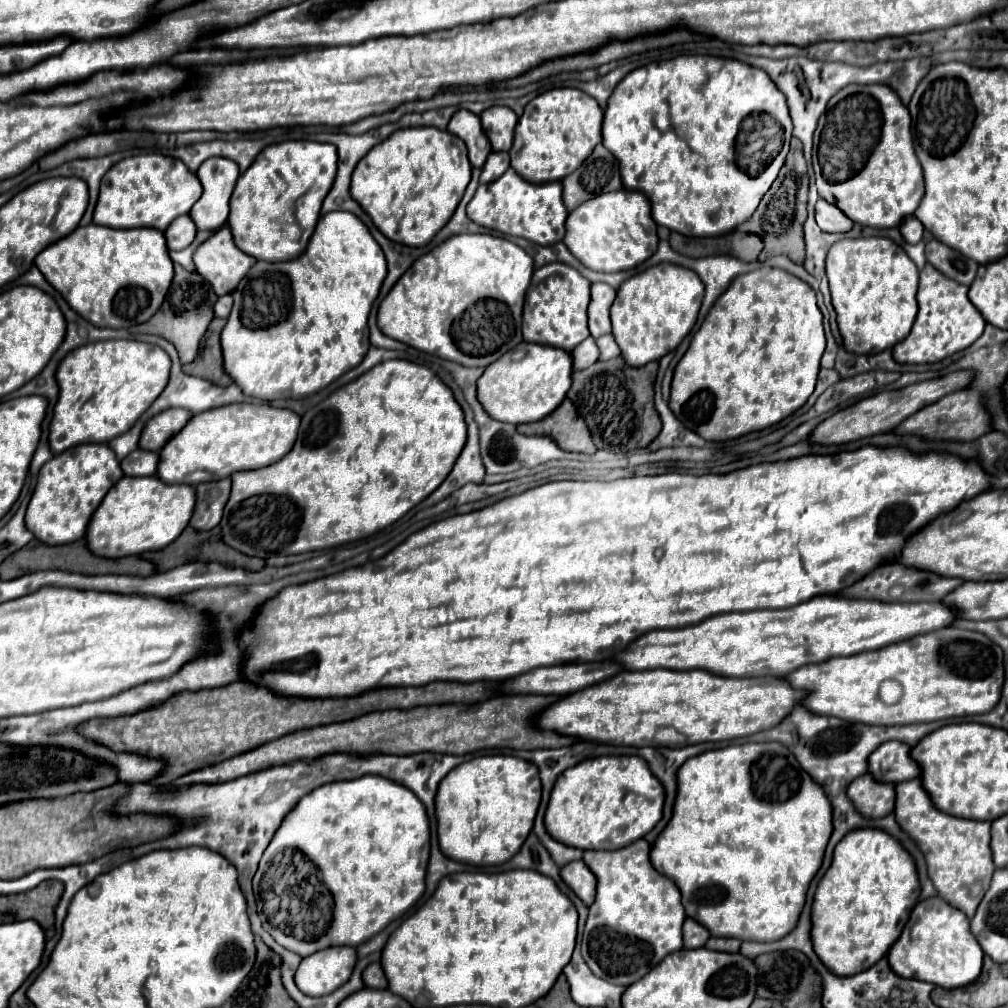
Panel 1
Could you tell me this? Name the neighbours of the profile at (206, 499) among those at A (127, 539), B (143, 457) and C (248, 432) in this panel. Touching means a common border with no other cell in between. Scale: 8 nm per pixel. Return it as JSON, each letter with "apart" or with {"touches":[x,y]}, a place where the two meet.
{"A":{"touches":[193,507]},"B":"apart","C":{"touches":[212,480]}}

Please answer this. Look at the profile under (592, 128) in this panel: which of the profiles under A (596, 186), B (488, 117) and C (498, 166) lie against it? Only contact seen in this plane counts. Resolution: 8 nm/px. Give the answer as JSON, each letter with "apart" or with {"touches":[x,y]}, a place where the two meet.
{"A":{"touches":[582,162]},"B":{"touches":[513,134]},"C":{"touches":[509,158]}}

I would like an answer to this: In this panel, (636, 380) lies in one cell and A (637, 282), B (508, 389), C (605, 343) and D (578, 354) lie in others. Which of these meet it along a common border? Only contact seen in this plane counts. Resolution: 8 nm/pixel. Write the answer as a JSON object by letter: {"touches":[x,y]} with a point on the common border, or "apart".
{"A":{"touches":[635,367]},"B":{"touches":[571,384]},"C":{"touches":[609,359]},"D":{"touches":[586,367]}}

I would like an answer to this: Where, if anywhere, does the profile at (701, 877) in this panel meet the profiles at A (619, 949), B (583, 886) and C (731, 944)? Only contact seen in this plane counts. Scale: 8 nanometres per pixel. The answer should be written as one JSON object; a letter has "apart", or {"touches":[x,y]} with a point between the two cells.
{"A":{"touches":[669,880]},"B":"apart","C":{"touches":[727,936]}}

